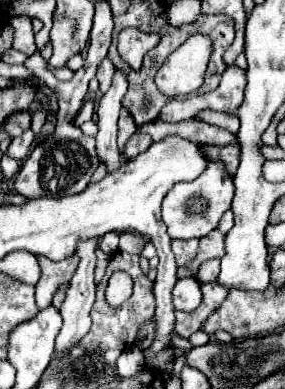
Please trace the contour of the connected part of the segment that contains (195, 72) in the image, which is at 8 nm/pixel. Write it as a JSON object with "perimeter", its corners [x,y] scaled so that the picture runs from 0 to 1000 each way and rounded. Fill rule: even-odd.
{"perimeter":[[[705,85],[667,93],[614,136],[600,136],[544,193],[551,229],[586,249],[670,244],[716,211],[744,136],[740,103]]]}

